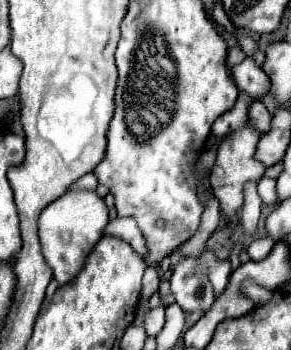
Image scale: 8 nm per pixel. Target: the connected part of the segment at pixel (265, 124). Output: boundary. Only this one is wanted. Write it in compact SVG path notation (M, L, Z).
M252 101L250 109L248 109L248 123L252 127L256 127L258 131L266 133L266 131L270 131L270 121L272 121L272 117L266 111L266 107L262 105L262 101Z

